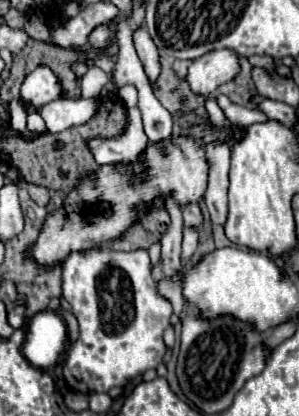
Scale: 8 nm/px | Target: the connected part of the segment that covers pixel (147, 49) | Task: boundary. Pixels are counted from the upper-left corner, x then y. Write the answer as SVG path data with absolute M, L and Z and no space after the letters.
M140 26L134 30L132 34L132 40L134 40L134 48L138 52L138 58L142 60L144 64L144 70L148 74L150 80L156 80L158 74L160 74L160 62L158 62L158 48L154 46L152 38L148 36L146 28Z

